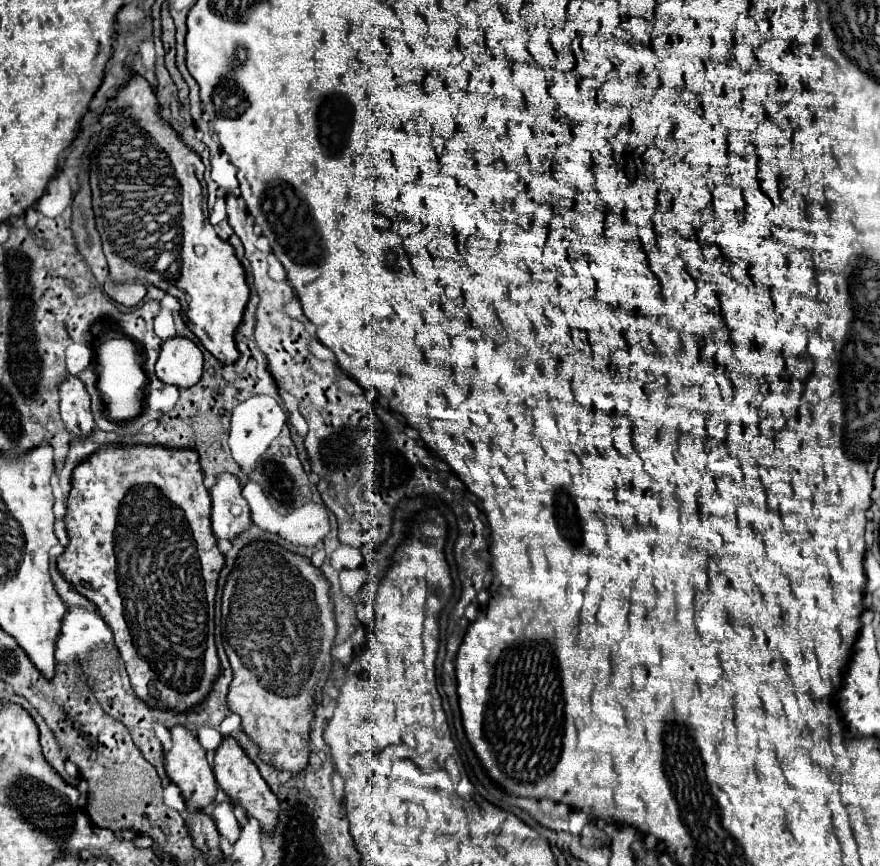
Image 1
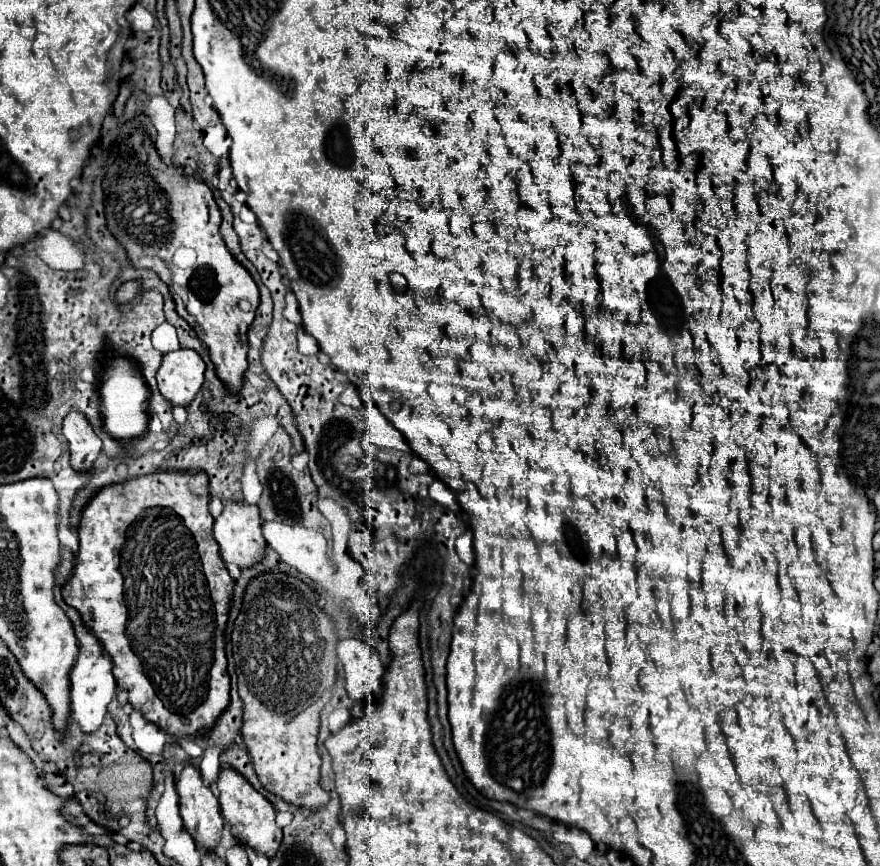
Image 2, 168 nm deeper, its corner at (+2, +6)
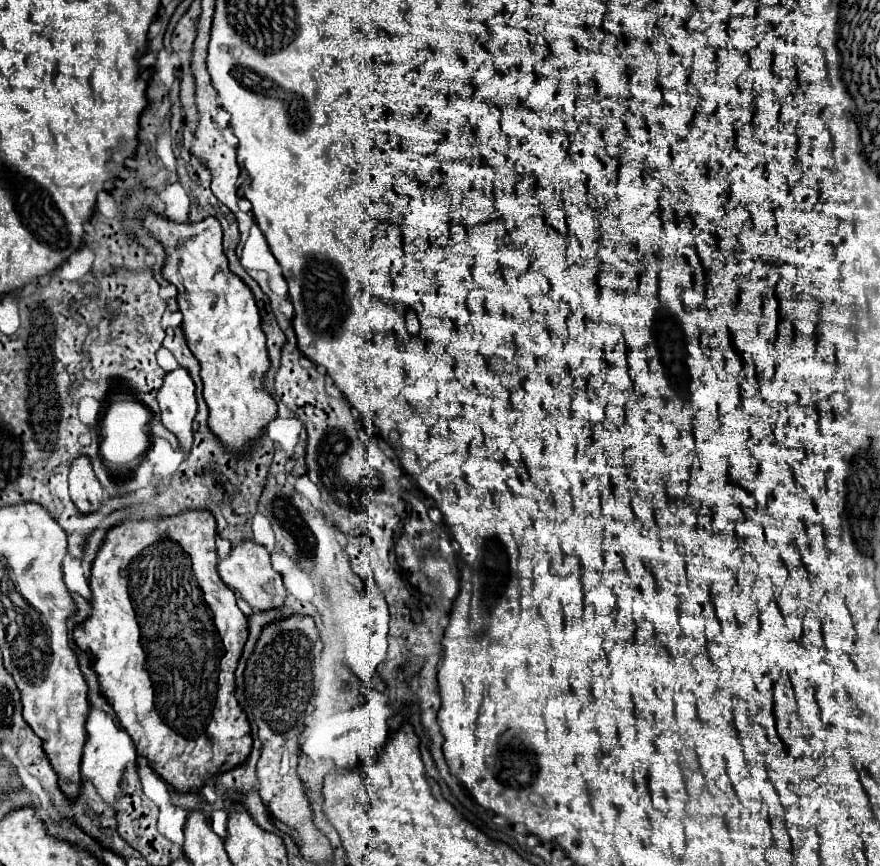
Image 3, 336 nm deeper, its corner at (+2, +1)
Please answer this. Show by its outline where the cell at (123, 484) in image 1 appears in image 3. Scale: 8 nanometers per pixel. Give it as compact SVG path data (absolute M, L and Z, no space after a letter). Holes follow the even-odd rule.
M188 510L178 516L170 518L158 518L158 520L128 520L116 528L112 528L92 564L92 576L90 576L90 590L92 590L92 616L74 630L74 642L76 646L86 652L90 658L90 664L94 666L94 672L98 676L100 694L108 700L108 704L114 708L118 722L122 728L130 734L134 740L138 756L148 760L148 766L178 794L186 792L200 792L208 780L216 780L218 774L228 772L250 756L252 750L252 736L250 736L250 724L246 712L240 708L236 700L236 668L238 660L242 656L244 644L248 640L248 620L236 606L234 592L220 580L218 576L218 556L216 556L216 520L206 510Z

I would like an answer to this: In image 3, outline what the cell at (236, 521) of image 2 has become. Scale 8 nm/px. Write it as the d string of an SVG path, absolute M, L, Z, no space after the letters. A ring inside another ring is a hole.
M242 542L234 546L230 556L218 564L218 574L226 586L236 590L240 598L246 600L258 612L266 612L266 610L284 606L286 588L282 584L282 578L278 572L272 570L268 550L264 550L264 546L258 546L256 542Z

